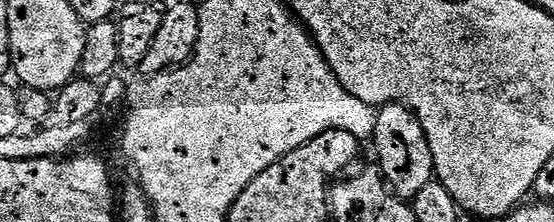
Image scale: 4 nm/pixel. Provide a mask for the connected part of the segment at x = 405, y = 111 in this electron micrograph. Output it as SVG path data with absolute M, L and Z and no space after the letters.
M401 102L383 104L377 109L374 122L372 145L378 155L377 171L386 181L391 192L400 200L413 201L424 186L428 186L435 179L432 154L428 150L428 142L424 132L413 112Z

